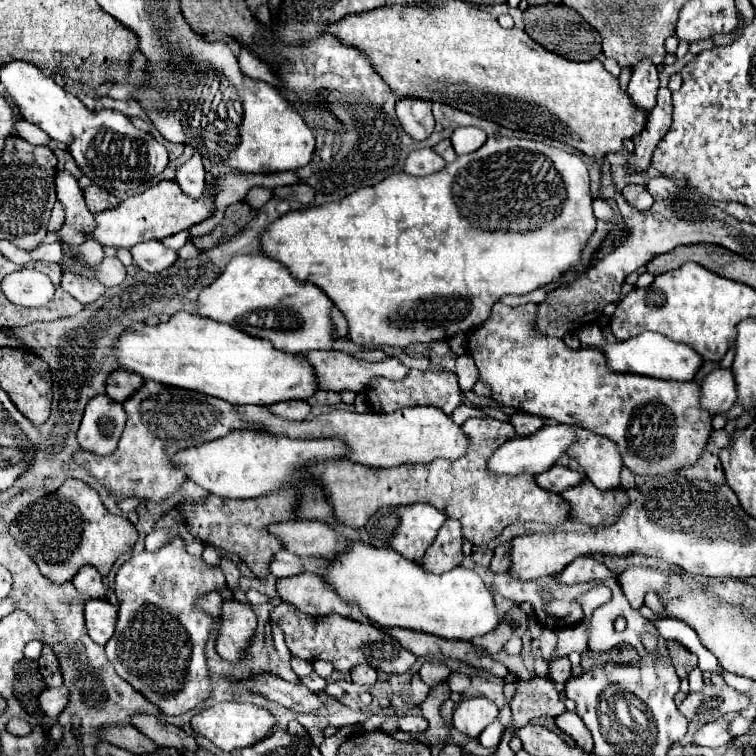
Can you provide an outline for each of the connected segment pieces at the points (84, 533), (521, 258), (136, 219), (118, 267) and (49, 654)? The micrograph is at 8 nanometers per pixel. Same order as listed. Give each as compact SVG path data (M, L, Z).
M65 480L53 494L31 504L11 526L17 544L35 560L41 574L55 584L69 582L77 570L91 564L101 576L107 576L119 552L127 552L137 542L135 526L121 516L105 510L99 494L81 480Z
M489 138L479 150L471 154L457 156L455 162L447 164L441 172L429 176L409 176L405 172L387 176L387 180L359 188L351 196L345 196L339 202L311 206L305 210L291 210L277 218L267 230L261 234L261 252L279 260L297 280L305 280L321 288L327 296L331 296L333 304L341 310L349 324L349 338L351 342L363 348L379 348L379 346L393 346L393 348L407 348L409 344L429 344L439 340L441 336L453 336L459 330L471 330L471 326L479 326L489 318L493 304L503 294L527 294L535 288L541 288L553 280L557 280L563 272L573 268L579 262L581 250L585 248L587 240L595 232L595 216L593 216L593 198L589 192L589 172L585 162L571 152L547 146L537 140L523 140L523 138Z
M207 172L205 176L205 194L201 198L187 196L175 180L161 180L159 184L147 188L143 194L131 196L125 202L121 202L113 210L105 210L95 214L97 228L89 234L89 238L97 240L103 246L115 246L115 248L131 248L139 242L147 240L161 240L171 234L177 234L181 230L187 230L215 214L215 192L217 192L217 178Z
M105 258L97 268L97 278L99 282L103 282L103 286L111 288L125 278L125 268L119 262L119 258Z
M45 644L43 650L41 650L41 658L37 660L39 664L39 672L43 674L43 680L49 688L57 688L63 684L63 678L61 678L61 672L59 672L59 662L57 662L57 656L53 654L53 650Z

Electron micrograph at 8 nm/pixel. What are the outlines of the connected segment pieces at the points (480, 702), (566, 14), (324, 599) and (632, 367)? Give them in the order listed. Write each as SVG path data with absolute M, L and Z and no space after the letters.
M485 696L463 698L453 712L453 726L469 738L477 738L497 718L497 712L495 702Z
M543 4L543 6L529 6L523 12L525 20L525 32L541 44L545 50L555 52L567 60L573 62L589 62L595 60L597 54L601 54L601 42L597 30L593 30L575 10L567 6L557 6L557 4Z
M299 574L277 580L277 594L283 602L297 606L311 616L341 614L353 620L369 622L369 618L357 606L343 604L343 600L317 574Z
M592 325L583 327L578 332L578 337L583 346L602 347L611 370L615 372L633 372L633 374L643 374L661 380L693 380L703 364L703 358L695 350L691 350L691 346L673 342L663 334L655 334L655 332L643 332L625 342L607 344L599 326Z

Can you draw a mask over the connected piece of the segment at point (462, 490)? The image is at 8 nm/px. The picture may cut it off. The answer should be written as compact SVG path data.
M469 418L463 424L469 436L469 450L459 460L433 460L429 464L403 464L397 468L367 468L351 460L331 460L311 464L309 472L325 488L329 502L333 504L335 518L351 528L361 528L383 506L415 504L427 502L449 518L455 518L463 526L463 538L475 546L489 544L501 534L503 528L515 522L545 522L563 524L571 520L571 506L553 492L539 488L533 474L501 476L487 474L487 458L503 444L515 436L515 428L509 422L499 422L493 418Z

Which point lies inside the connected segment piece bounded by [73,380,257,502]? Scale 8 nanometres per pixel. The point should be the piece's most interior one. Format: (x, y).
(161, 419)

